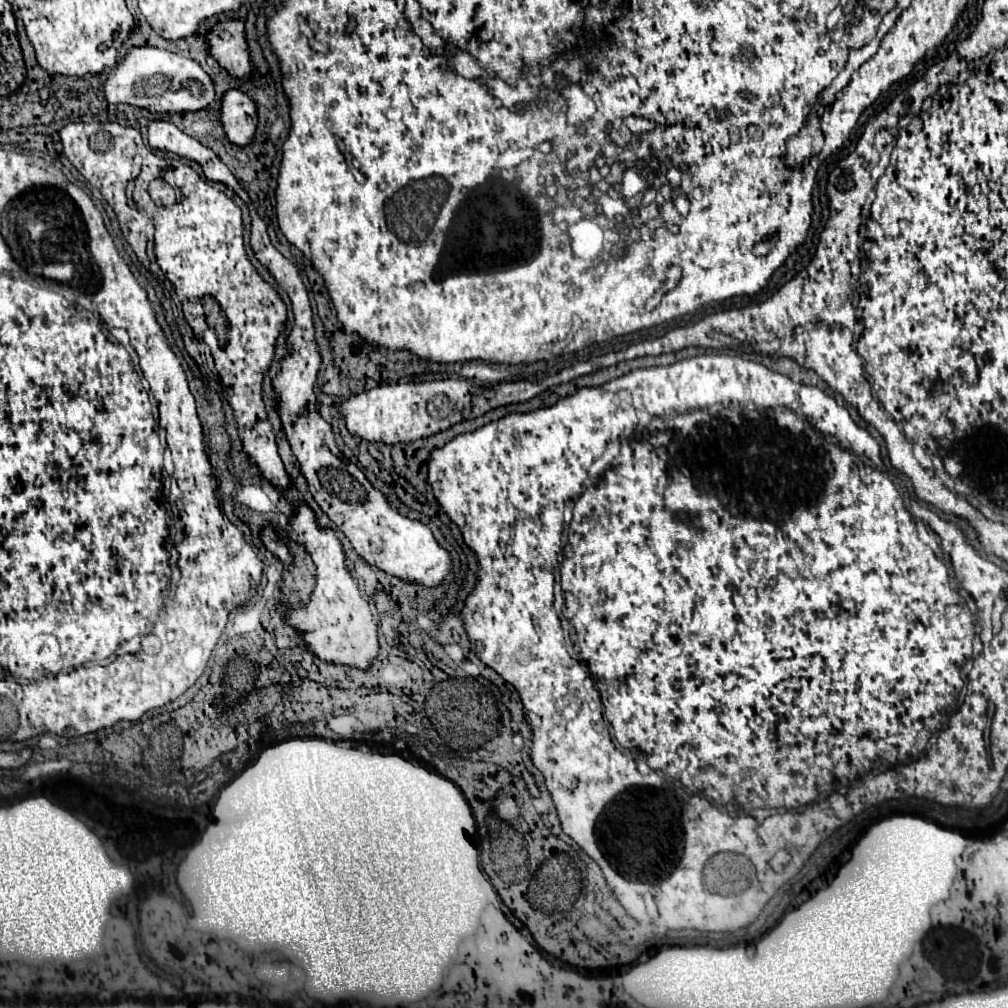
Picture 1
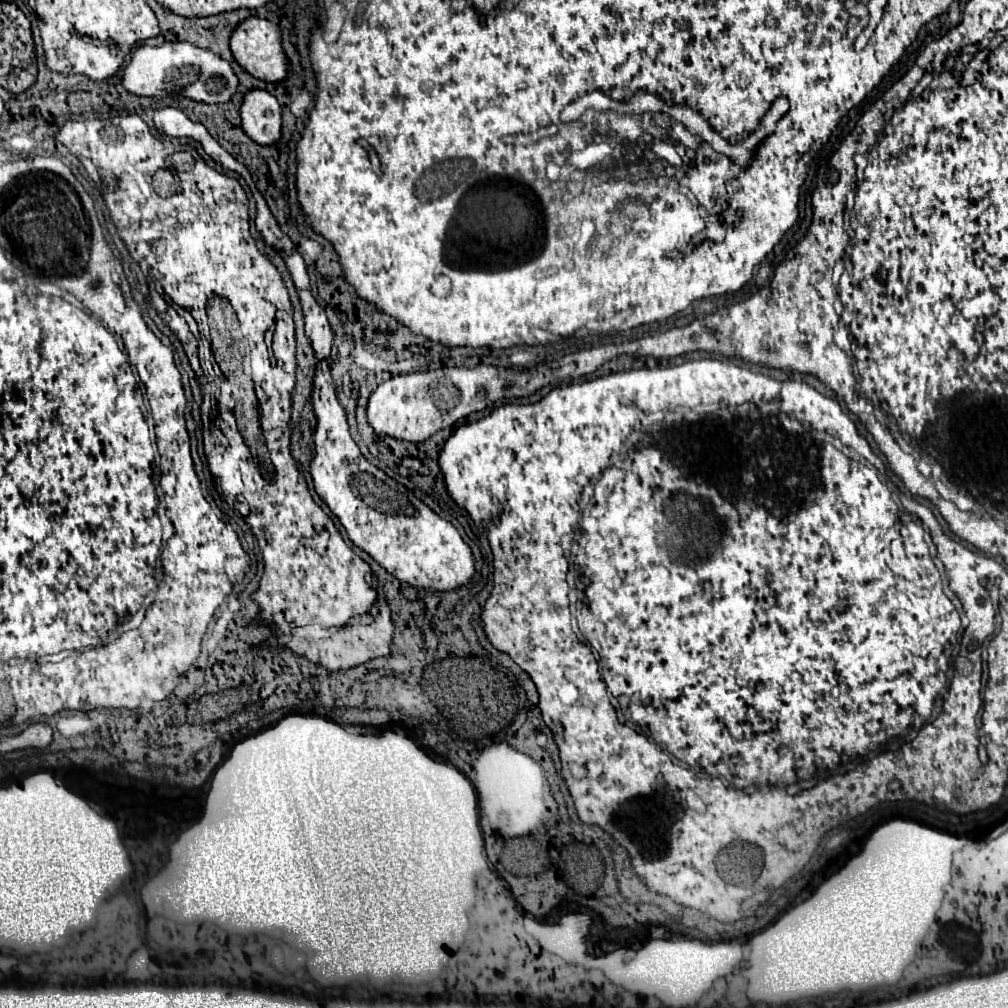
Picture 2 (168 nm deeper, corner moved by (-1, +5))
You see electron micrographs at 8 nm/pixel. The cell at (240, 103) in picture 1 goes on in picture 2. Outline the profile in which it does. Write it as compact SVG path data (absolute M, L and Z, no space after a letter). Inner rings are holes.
M261 89L245 95L241 105L243 131L259 145L271 145L281 139L281 105L277 99Z

